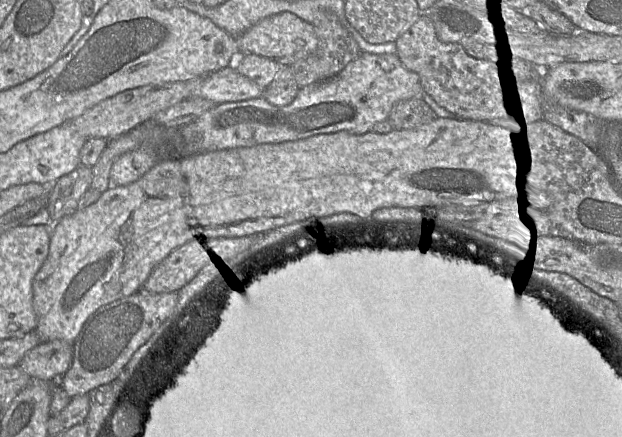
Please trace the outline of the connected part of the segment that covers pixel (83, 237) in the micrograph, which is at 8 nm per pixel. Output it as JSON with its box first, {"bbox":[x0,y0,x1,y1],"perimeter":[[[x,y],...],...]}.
{"bbox":[33,118,531,343],"perimeter":[[[436,118],[412,129],[393,129],[388,133],[354,134],[338,131],[280,143],[219,149],[189,157],[163,157],[137,181],[125,186],[109,187],[95,203],[83,210],[76,210],[52,225],[48,256],[33,280],[33,307],[37,316],[35,331],[43,341],[63,340],[73,343],[83,325],[99,308],[141,290],[152,270],[172,251],[198,239],[213,235],[228,237],[251,235],[311,217],[323,217],[342,212],[353,212],[361,217],[369,217],[373,211],[385,207],[438,207],[513,198],[517,191],[531,183],[529,169],[514,140],[500,133],[494,124],[460,118]]]}

